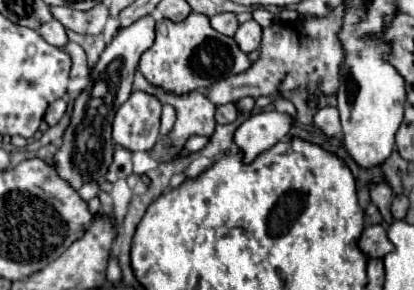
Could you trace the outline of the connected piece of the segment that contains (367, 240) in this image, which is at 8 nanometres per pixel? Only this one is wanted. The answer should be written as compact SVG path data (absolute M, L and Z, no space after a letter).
M369 225L369 227L365 227L365 231L359 239L359 249L371 259L379 259L379 257L385 257L387 253L391 253L393 245L387 239L387 231L383 225Z

